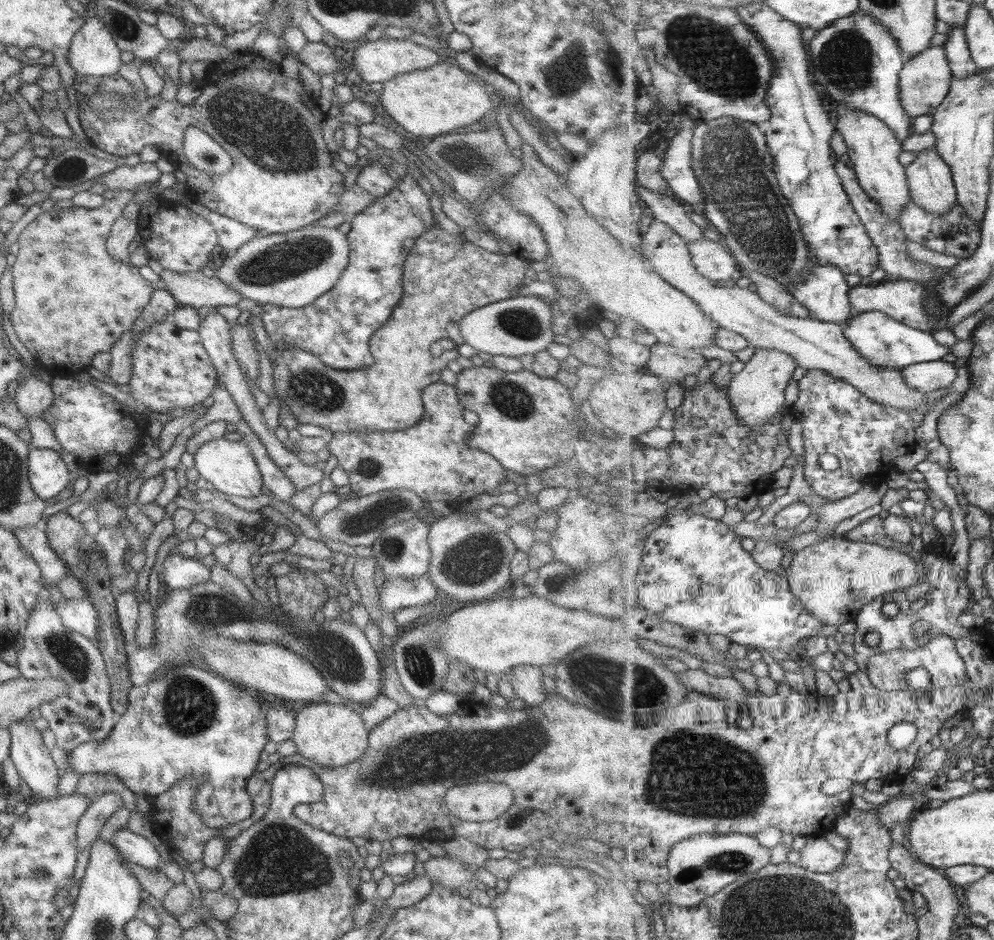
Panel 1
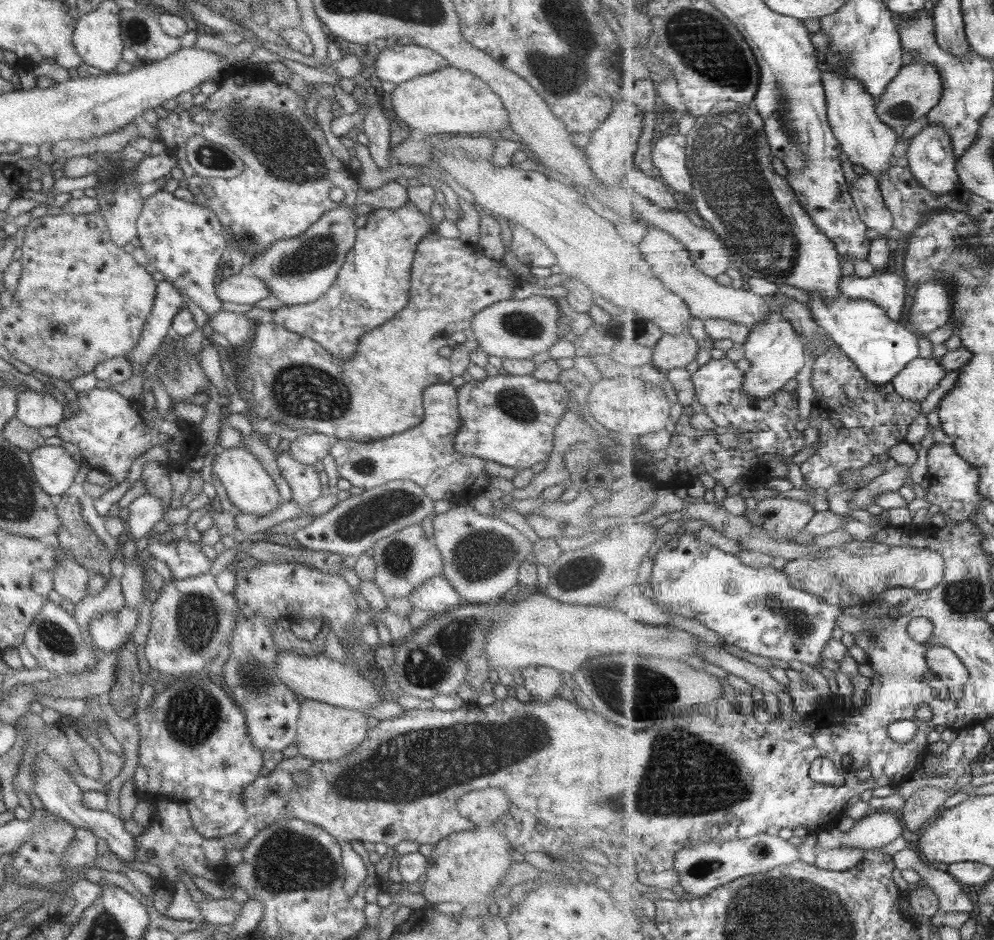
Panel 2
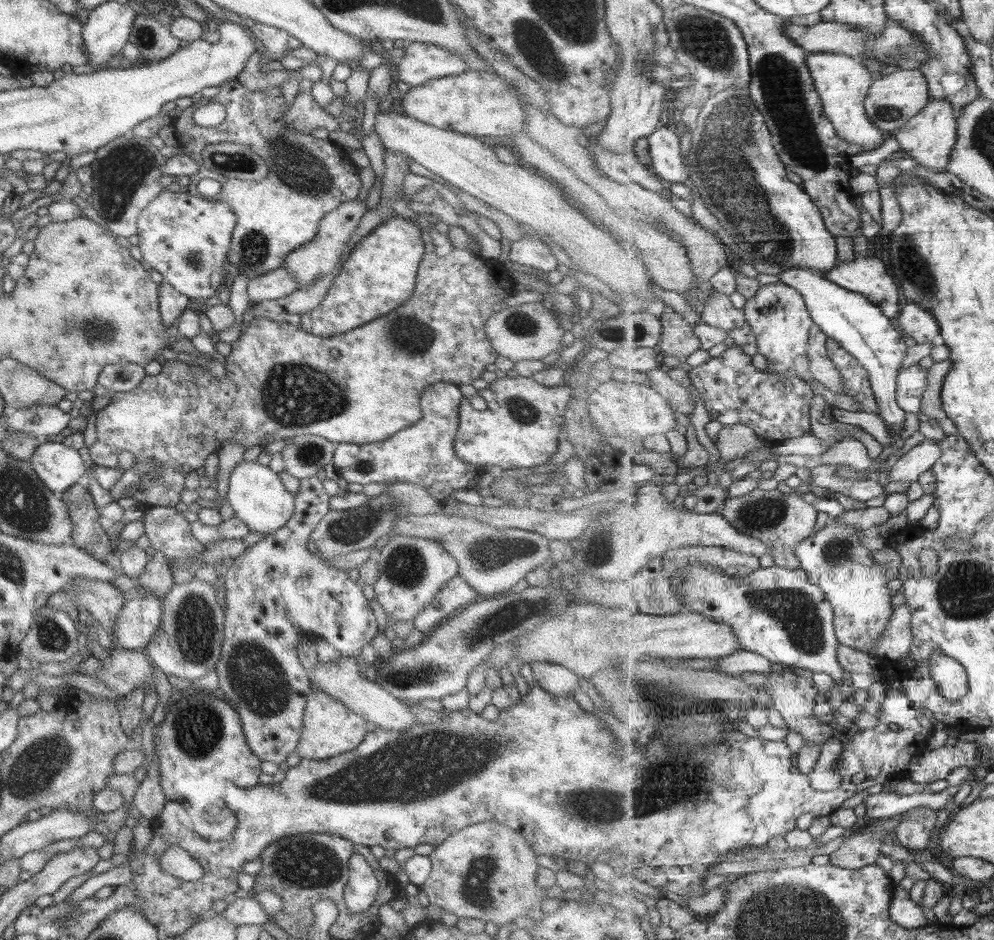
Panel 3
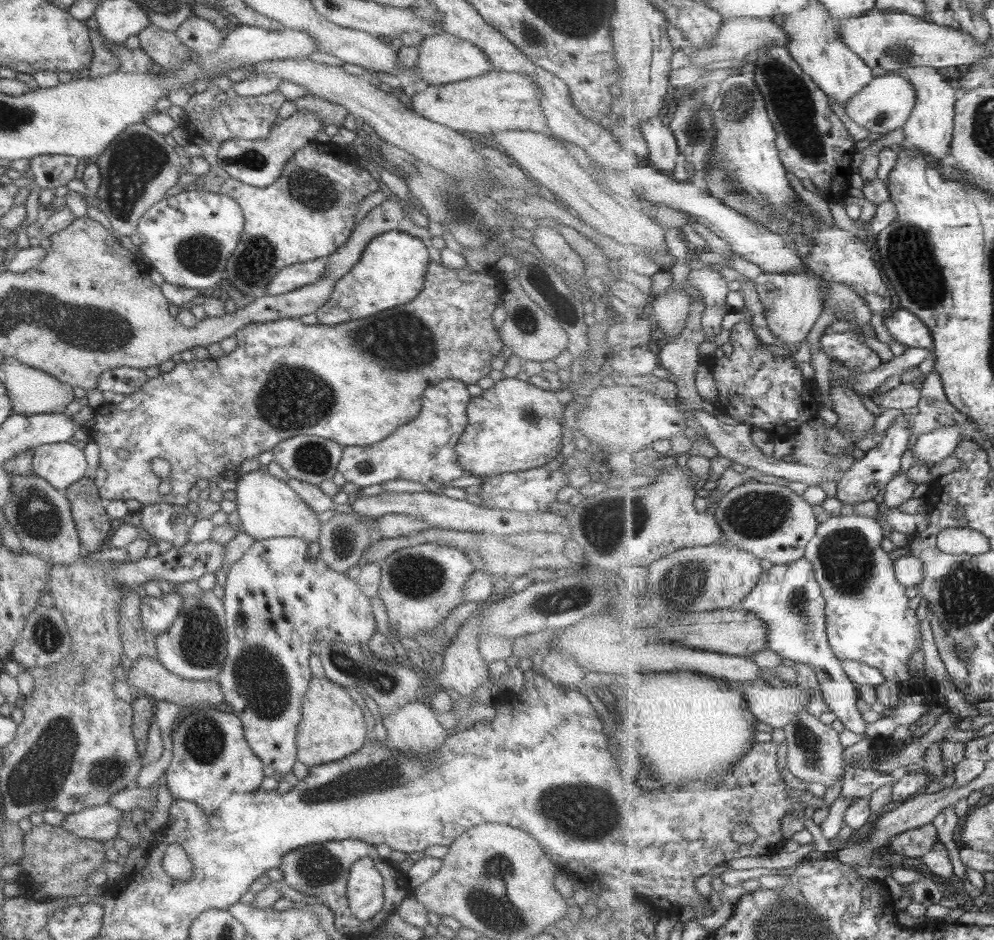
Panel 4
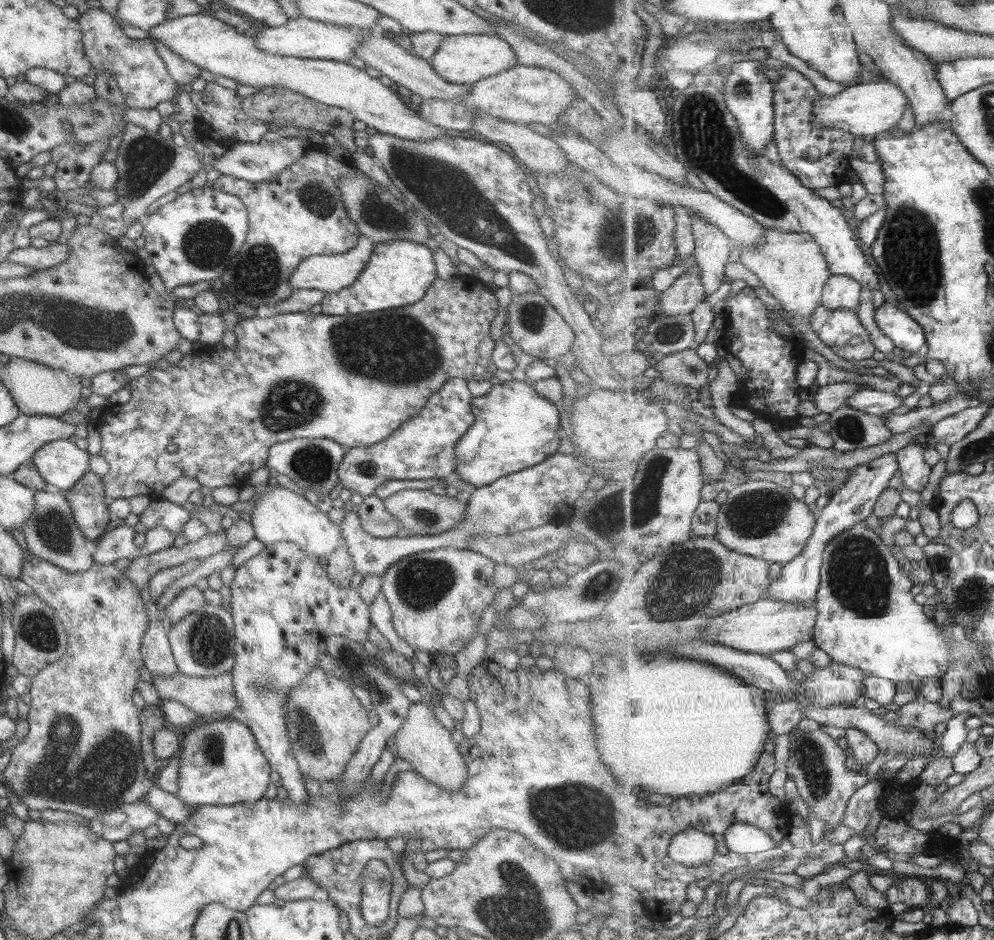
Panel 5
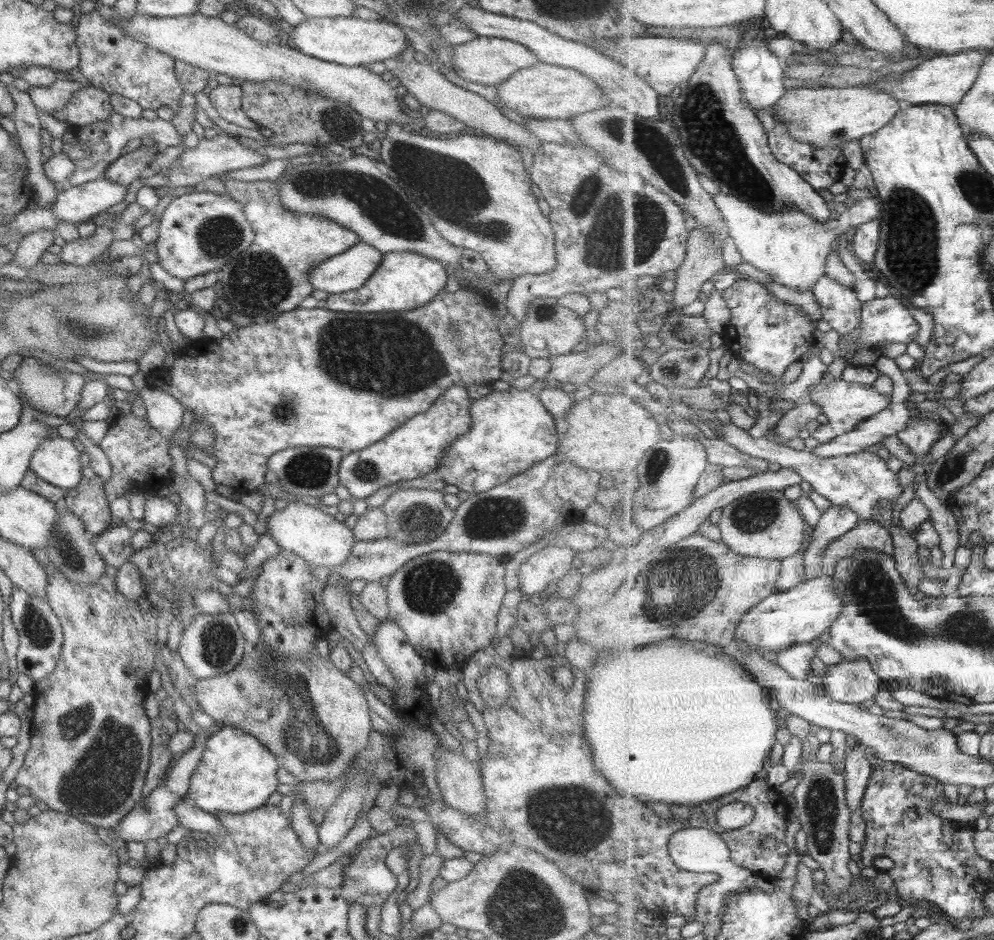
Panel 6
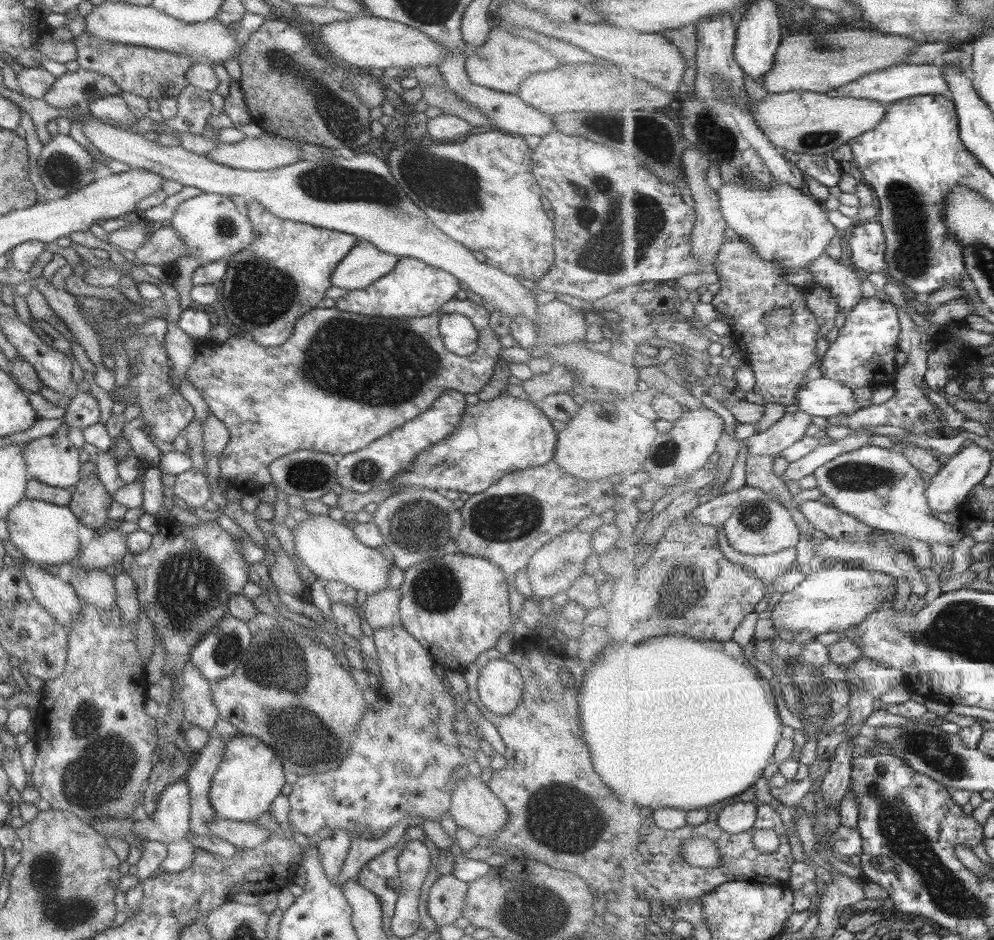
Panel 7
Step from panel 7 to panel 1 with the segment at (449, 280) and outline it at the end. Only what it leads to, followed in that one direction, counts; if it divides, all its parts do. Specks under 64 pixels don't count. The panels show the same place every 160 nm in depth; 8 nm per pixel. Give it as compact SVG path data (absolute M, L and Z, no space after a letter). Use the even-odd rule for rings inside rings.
M401 174L401 181L396 182L396 187L383 196L376 197L362 212L355 214L349 222L351 228L345 234L349 246L347 266L341 271L337 282L321 297L313 300L301 308L281 308L272 304L260 305L260 319L267 338L273 350L299 350L313 354L321 364L333 370L363 369L371 366L371 356L367 350L367 338L387 322L393 306L401 298L401 264L409 255L413 241L419 234L429 231L433 227L433 216L429 208L429 199L421 191L415 177Z

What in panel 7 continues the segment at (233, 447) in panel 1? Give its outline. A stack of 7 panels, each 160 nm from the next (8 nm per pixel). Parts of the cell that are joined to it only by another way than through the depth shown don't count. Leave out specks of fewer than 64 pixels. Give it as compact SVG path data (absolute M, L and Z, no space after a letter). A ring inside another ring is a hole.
M312 515L296 522L291 532L297 557L320 582L334 580L366 596L388 588L387 571L392 566L389 557L384 557L378 548L361 544L352 533L350 525L342 525L331 520L328 515Z

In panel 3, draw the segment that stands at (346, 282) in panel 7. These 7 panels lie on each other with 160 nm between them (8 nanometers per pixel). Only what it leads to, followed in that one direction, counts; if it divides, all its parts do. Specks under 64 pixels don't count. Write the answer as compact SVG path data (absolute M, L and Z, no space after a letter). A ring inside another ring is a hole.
M279 267L247 281L245 292L250 303L277 300L293 293L297 289L297 284L289 274L285 274L285 271L283 267Z

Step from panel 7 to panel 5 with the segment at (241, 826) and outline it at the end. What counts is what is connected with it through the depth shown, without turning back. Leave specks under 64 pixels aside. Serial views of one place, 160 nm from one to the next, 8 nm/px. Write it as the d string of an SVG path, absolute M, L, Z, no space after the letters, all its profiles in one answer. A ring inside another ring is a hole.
M155 786L151 787L139 801L148 804L157 815L173 824L183 824L190 816L189 807L186 807L175 795Z

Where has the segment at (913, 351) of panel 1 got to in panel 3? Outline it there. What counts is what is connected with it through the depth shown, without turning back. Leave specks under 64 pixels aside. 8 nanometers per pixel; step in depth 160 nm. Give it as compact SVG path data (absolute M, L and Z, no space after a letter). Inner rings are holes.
M749 252L742 261L745 264L751 264L758 274L778 276L784 284L792 286L804 297L812 319L828 337L838 340L853 354L869 372L872 389L876 393L876 399L880 407L880 415L883 417L885 427L893 437L897 430L902 430L905 426L905 412L896 399L897 394L897 377L900 374L903 360L909 352L905 340L899 329L893 328L891 320L883 314L879 306L871 303L861 294L853 293L851 290L839 287L835 282L830 282L822 274L817 274L815 270L809 270L807 267L782 269L780 265L770 264L765 260L759 260L760 256L755 256Z

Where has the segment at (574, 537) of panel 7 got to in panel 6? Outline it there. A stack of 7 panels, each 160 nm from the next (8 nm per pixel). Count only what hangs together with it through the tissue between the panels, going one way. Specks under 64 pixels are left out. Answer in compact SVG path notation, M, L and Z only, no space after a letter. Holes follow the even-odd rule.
M547 545L531 554L517 570L518 593L527 599L544 597L543 590L555 584L571 568L574 550L568 546Z

